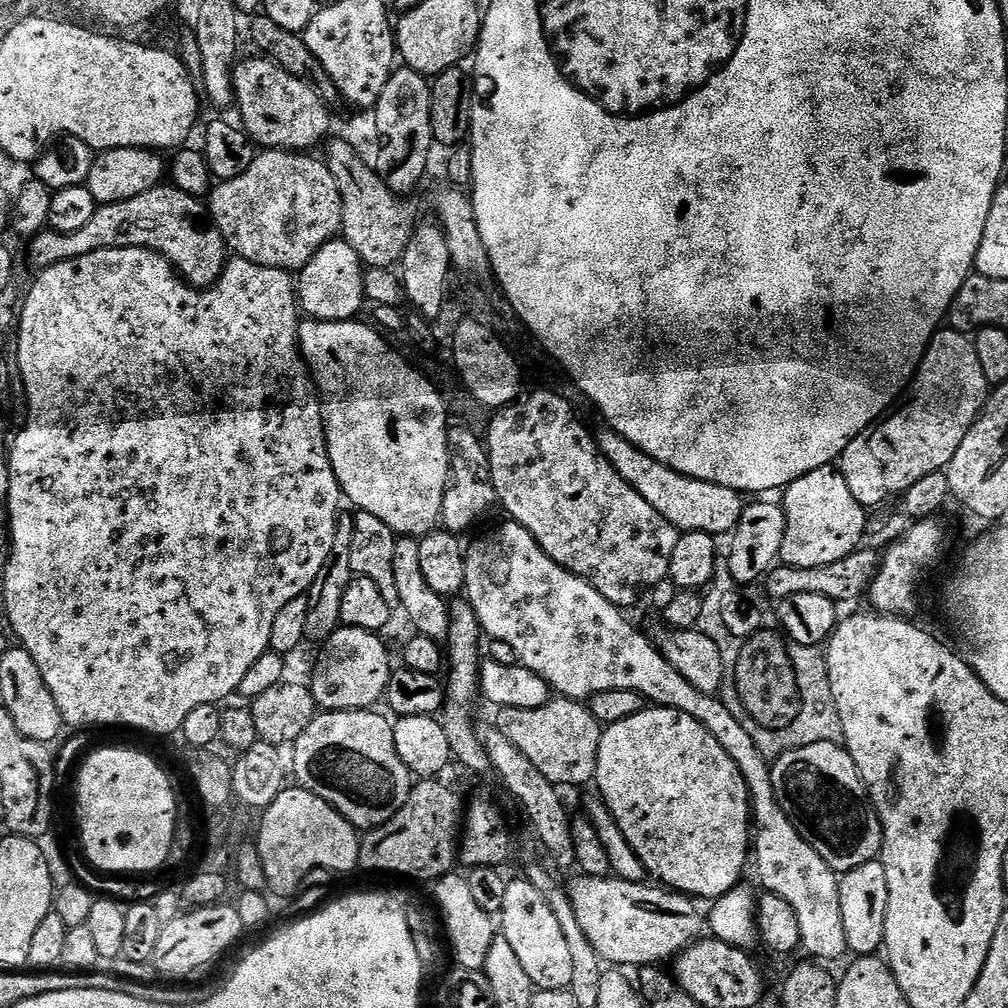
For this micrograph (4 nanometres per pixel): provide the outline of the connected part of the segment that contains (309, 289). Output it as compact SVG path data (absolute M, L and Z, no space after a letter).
M335 238L321 246L298 272L298 304L303 315L314 320L357 319L366 306L365 271L366 265L347 240Z

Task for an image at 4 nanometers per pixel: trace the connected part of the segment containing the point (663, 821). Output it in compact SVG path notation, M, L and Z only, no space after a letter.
M659 706L645 707L644 711L634 714L617 724L609 724L600 733L600 745L598 746L598 762L596 763L595 787L600 787L599 799L603 800L608 807L609 813L615 818L616 825L622 830L626 842L638 854L638 858L644 863L645 869L657 876L661 885L675 890L689 897L708 896L715 898L724 896L727 892L737 887L740 875L744 872L744 867L750 864L750 797L748 787L730 754L718 746L718 738L702 726L690 714L682 714L673 708L661 708Z

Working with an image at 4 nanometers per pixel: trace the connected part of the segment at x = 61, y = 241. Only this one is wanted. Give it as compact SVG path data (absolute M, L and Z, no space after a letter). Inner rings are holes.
M171 186L151 188L146 194L138 194L138 198L126 202L99 205L94 218L90 218L82 230L45 230L31 237L30 244L32 260L40 270L103 248L148 248L165 256L187 283L201 290L212 287L219 280L230 256L205 201Z

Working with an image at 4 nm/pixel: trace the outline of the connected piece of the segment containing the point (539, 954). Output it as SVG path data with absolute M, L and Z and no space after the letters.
M525 878L508 880L506 899L502 901L502 910L498 913L498 928L506 942L510 942L514 955L521 960L527 972L535 973L536 968L544 968L548 964L548 976L533 975L533 989L541 992L565 991L569 973L564 970L559 972L560 962L562 966L562 958L567 954L565 935L562 934L557 918L551 916L551 908L546 904L546 899Z

